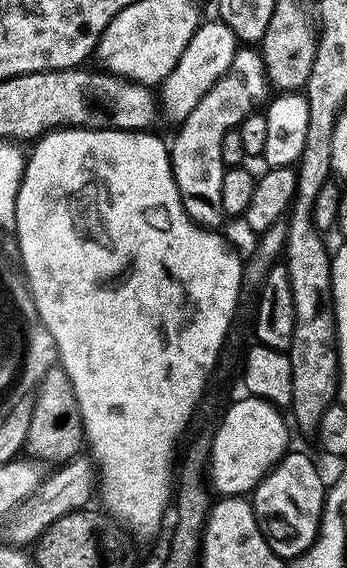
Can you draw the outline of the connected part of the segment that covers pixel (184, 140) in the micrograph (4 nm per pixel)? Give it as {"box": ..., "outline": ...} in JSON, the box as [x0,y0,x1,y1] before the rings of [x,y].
{"box":[170,47,269,231],"outline":[[[240,47],[228,73],[222,75],[202,99],[198,99],[198,107],[190,111],[188,118],[179,122],[177,129],[180,130],[170,141],[172,174],[182,207],[195,225],[216,231],[226,221],[222,207],[222,175],[226,168],[222,159],[222,139],[226,139],[228,132],[237,128],[249,113],[263,106],[269,97],[268,72],[264,70],[264,58],[259,48]]]}

